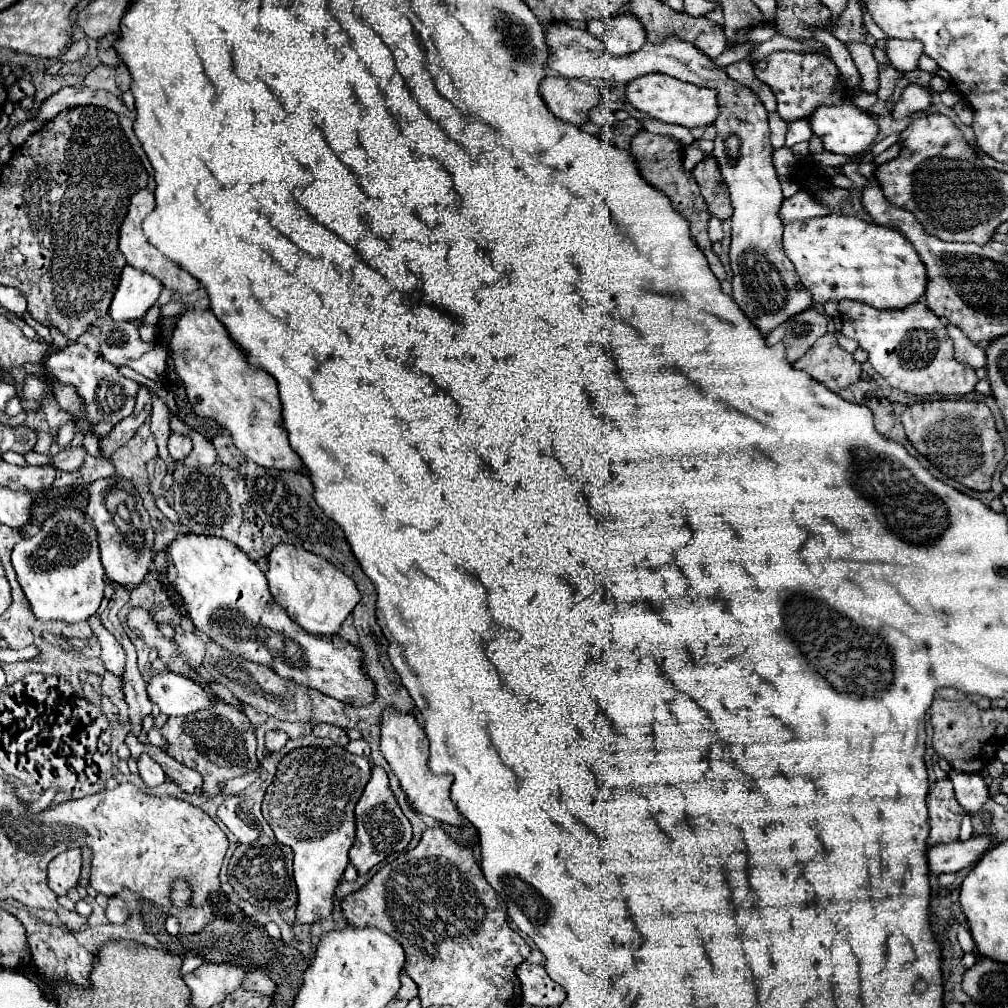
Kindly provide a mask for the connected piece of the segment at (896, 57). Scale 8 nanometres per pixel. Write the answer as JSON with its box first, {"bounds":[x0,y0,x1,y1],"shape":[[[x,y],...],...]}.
{"bounds":[885,40,923,72],"shape":[[[887,40],[885,52],[893,68],[911,72],[917,68],[917,60],[923,54],[923,44],[919,40]]]}

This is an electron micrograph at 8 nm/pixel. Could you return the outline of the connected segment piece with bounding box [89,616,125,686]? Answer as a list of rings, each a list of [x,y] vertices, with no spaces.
[[[91,616],[89,624],[91,624],[91,630],[97,634],[99,644],[103,646],[101,660],[105,662],[105,668],[111,674],[115,674],[119,678],[121,686],[123,686],[123,682],[125,682],[125,678],[123,678],[123,674],[125,674],[125,652],[123,652],[121,644],[103,628],[103,624],[101,624],[101,620],[97,616]]]

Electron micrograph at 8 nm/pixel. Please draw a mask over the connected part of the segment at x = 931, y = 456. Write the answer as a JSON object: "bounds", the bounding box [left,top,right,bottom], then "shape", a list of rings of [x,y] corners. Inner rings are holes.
{"bounds":[901,400,1005,492],"shape":[[[929,400],[907,406],[901,418],[907,440],[913,448],[947,478],[979,492],[991,488],[991,478],[1005,456],[1005,444],[987,404],[965,400]]]}

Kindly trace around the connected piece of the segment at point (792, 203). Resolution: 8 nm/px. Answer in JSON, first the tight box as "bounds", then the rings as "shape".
{"bounds":[779,190,831,222],"shape":[[[799,190],[791,198],[787,198],[779,210],[779,216],[783,216],[783,222],[793,222],[793,220],[805,220],[805,218],[815,218],[815,216],[827,216],[831,210],[817,202],[809,192]]]}

